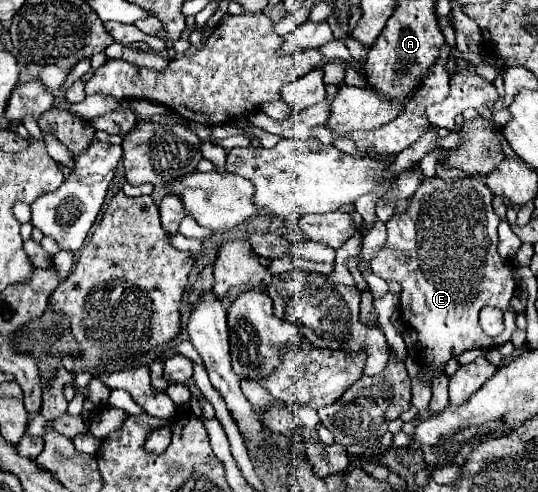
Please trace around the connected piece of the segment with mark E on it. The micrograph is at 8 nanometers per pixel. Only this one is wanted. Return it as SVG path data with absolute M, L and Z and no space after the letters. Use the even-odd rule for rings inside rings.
M458 176L458 178L430 178L414 194L410 210L406 214L394 214L386 224L388 242L392 244L390 252L378 252L370 260L370 268L376 276L384 280L396 280L402 286L400 296L400 320L418 332L418 342L422 346L420 372L418 378L432 386L434 372L444 372L444 366L450 358L472 350L472 348L496 348L510 340L516 330L514 314L508 312L510 298L514 296L516 282L512 278L514 268L500 258L498 246L498 216L492 210L492 192L488 186L476 178ZM484 306L494 306L504 310L504 332L496 338L490 338L482 332L478 324L478 314Z

